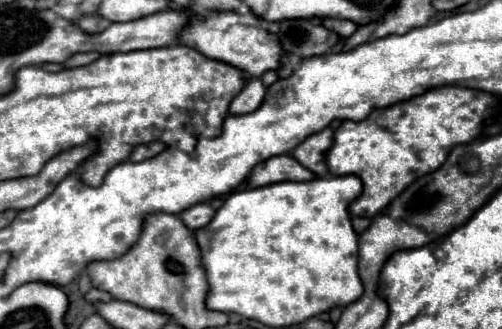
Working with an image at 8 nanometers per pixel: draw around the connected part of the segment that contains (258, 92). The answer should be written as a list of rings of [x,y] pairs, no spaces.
[[[247,78],[245,88],[241,90],[241,94],[231,102],[229,106],[229,114],[233,116],[241,116],[241,114],[251,114],[255,112],[265,98],[267,88],[257,80],[257,78]]]

